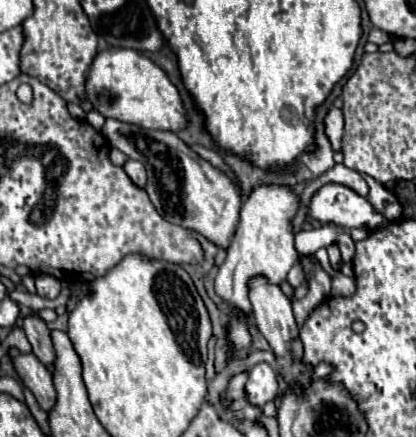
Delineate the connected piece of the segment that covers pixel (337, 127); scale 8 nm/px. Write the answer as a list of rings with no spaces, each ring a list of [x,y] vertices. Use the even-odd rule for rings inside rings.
[[[331,107],[331,111],[325,117],[325,133],[331,139],[333,151],[341,151],[341,139],[343,139],[343,113],[337,107]]]

